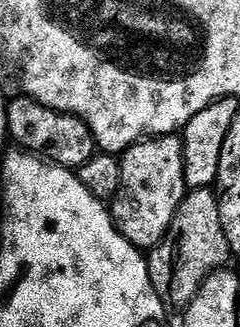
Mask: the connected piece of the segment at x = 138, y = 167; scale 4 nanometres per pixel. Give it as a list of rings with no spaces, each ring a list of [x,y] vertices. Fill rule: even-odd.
[[[176,134],[142,139],[120,156],[121,184],[111,199],[117,232],[138,249],[152,249],[167,233],[181,202],[185,200],[185,144]]]

